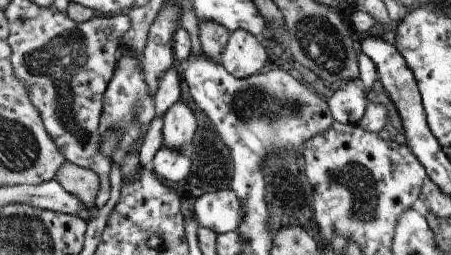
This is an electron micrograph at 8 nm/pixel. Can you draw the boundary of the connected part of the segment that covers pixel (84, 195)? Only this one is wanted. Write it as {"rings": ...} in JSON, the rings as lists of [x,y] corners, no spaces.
{"rings":[[[65,161],[55,177],[68,193],[74,194],[91,211],[90,219],[96,217],[98,208],[94,200],[100,187],[100,178],[93,171]]]}

